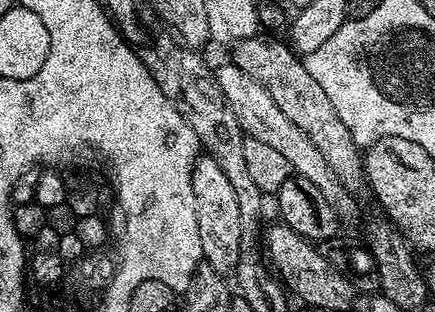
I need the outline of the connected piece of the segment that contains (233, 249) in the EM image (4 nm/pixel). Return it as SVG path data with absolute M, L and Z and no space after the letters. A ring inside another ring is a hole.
M209 156L199 157L192 170L192 187L194 188L194 208L198 236L202 240L203 261L208 262L216 271L235 271L239 262L239 241L241 223L239 220L238 199L233 185L218 164Z

